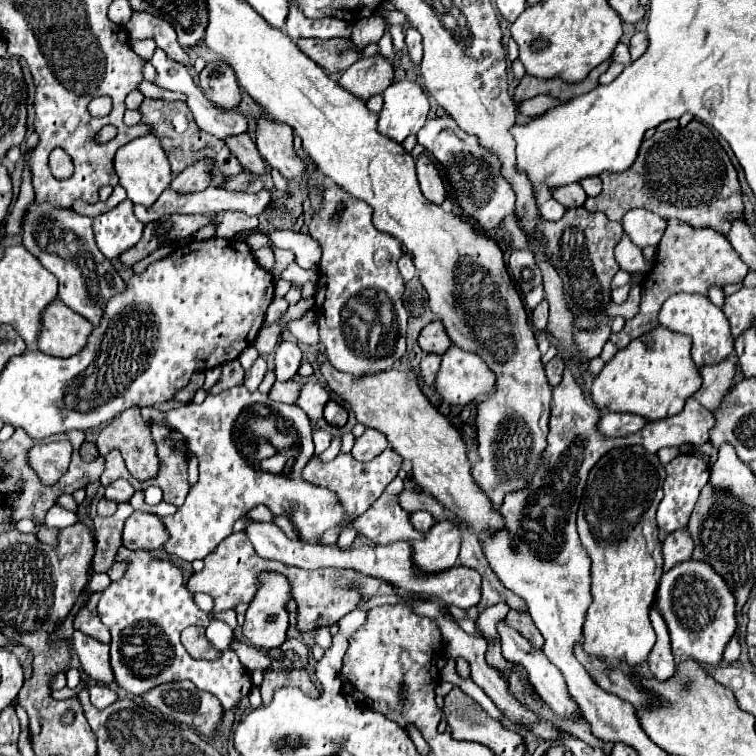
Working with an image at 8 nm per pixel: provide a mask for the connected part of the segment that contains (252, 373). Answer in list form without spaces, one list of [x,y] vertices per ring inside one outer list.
[[[259,357],[259,359],[253,363],[253,367],[251,367],[249,371],[245,371],[245,383],[243,383],[243,385],[245,385],[249,391],[255,391],[255,389],[259,387],[259,383],[263,381],[263,375],[265,375],[265,367],[267,367],[265,359]]]

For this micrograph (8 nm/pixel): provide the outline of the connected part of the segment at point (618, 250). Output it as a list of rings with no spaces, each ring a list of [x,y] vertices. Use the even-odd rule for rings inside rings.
[[[623,235],[623,239],[617,243],[615,247],[615,259],[619,263],[619,267],[627,273],[633,273],[633,271],[645,271],[647,265],[645,265],[645,259],[641,255],[641,249],[637,249],[637,245],[633,245],[633,241]]]

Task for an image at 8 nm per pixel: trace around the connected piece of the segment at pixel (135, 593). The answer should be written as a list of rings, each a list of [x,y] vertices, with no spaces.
[[[125,547],[117,551],[117,561],[129,561],[129,569],[101,593],[97,609],[111,631],[111,669],[119,687],[133,697],[143,697],[159,685],[189,679],[199,691],[213,693],[225,711],[235,709],[253,687],[249,671],[235,651],[223,651],[217,661],[199,661],[185,651],[179,639],[181,631],[189,625],[207,627],[211,619],[193,603],[179,567],[153,559],[147,551],[129,551]]]

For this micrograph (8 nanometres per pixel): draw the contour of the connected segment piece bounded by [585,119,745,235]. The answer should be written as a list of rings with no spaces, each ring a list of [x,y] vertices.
[[[695,119],[685,127],[655,133],[651,139],[645,139],[635,163],[627,171],[601,173],[599,177],[603,191],[597,197],[587,197],[585,209],[601,209],[611,221],[621,221],[629,209],[643,207],[665,221],[679,219],[693,229],[711,227],[727,235],[733,221],[745,217],[737,171],[729,155],[719,145],[713,131]]]

